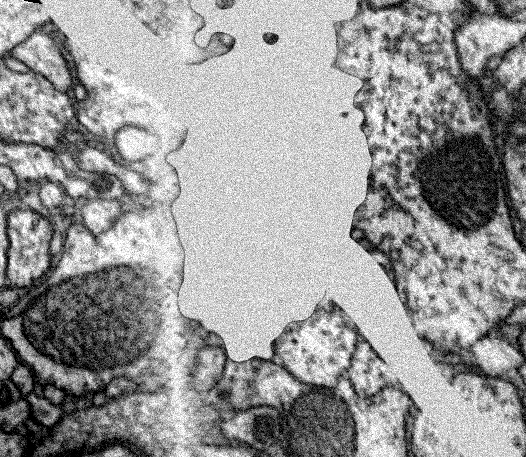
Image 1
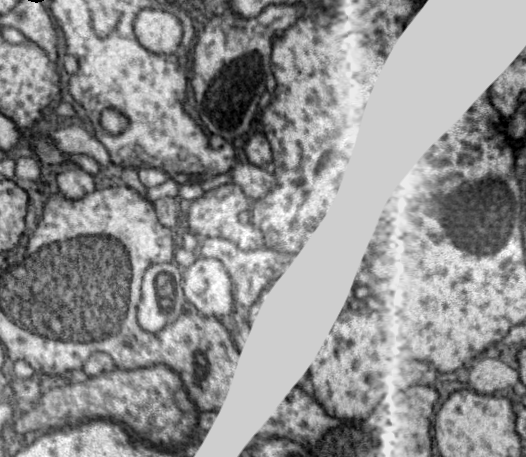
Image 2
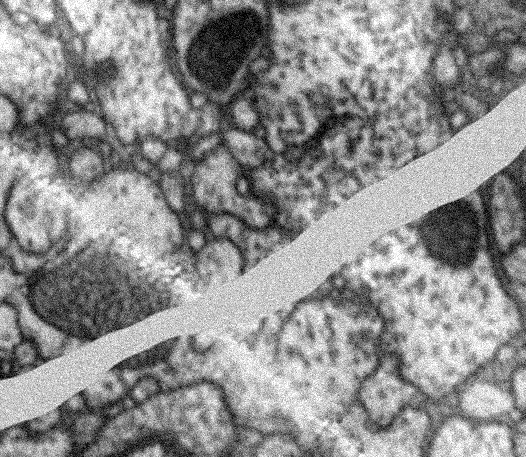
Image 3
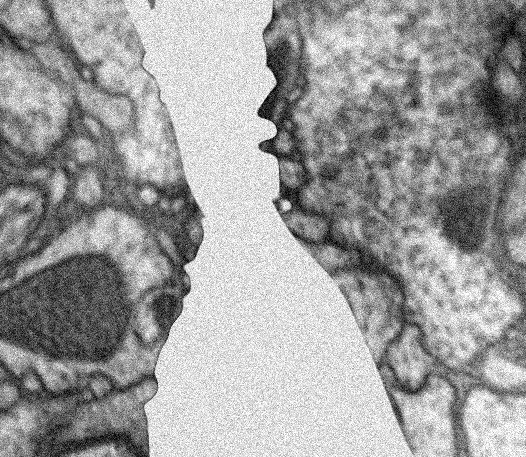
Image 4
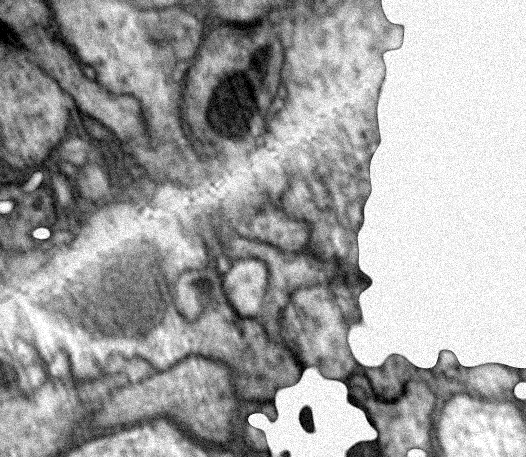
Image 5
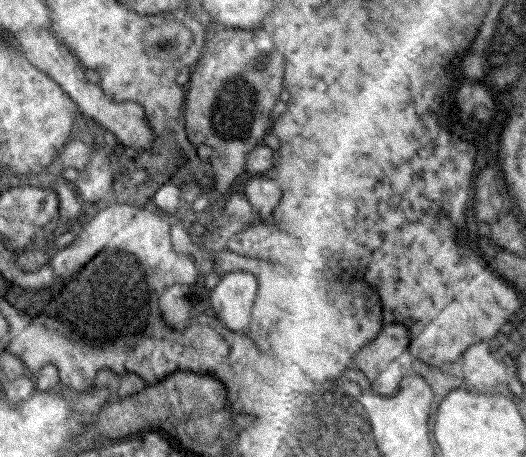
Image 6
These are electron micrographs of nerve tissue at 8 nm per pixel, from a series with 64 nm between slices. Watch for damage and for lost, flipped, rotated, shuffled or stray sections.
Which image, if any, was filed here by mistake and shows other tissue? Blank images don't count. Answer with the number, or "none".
none

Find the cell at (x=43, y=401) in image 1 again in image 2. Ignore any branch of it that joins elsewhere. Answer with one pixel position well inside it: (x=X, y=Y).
(x=24, y=389)

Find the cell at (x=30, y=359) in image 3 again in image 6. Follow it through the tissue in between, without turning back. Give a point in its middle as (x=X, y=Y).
(x=13, y=367)

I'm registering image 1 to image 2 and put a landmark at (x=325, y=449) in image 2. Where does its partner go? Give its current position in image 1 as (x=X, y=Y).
(x=294, y=412)

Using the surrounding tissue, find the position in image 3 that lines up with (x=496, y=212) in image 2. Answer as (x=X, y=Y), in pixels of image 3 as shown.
(x=467, y=222)

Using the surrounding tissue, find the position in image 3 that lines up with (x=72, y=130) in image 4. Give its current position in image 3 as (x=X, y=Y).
(x=58, y=106)

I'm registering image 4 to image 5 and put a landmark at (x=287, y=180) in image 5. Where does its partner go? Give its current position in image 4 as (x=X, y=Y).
(x=300, y=178)

